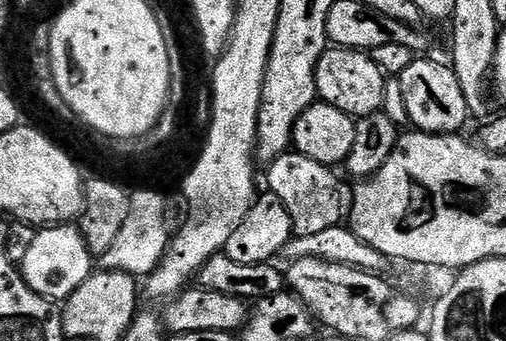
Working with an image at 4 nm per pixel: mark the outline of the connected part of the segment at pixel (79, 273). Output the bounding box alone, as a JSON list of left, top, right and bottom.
[19,223,95,303]

